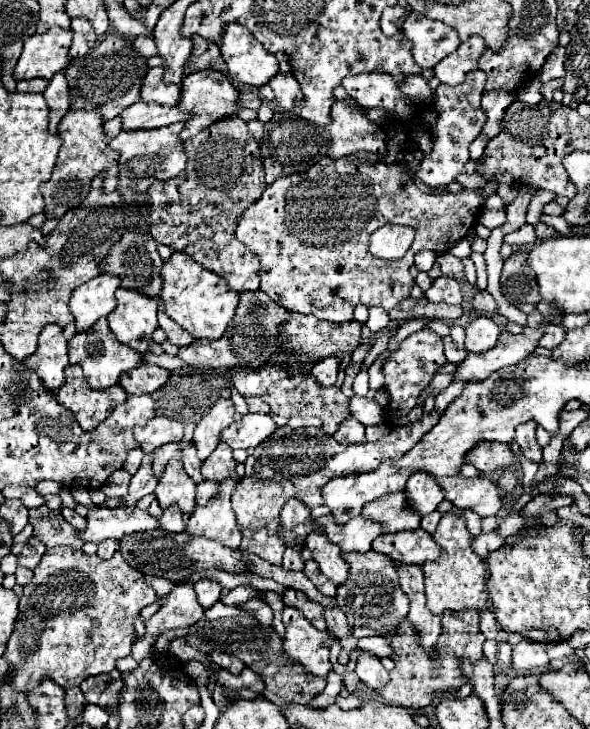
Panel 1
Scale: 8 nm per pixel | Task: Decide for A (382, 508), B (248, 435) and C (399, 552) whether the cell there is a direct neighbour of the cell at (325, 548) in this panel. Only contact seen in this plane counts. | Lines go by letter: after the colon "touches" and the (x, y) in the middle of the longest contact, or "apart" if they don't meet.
A: apart
B: apart
C: apart

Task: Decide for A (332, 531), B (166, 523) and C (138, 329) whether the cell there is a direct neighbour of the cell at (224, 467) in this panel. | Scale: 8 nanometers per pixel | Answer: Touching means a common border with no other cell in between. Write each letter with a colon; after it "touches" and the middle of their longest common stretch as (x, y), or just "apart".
A: apart
B: apart
C: apart

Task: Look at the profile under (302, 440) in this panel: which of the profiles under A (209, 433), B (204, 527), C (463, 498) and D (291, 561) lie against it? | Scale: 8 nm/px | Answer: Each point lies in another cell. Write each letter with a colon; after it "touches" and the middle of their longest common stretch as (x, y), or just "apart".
A: apart
B: touches (235, 514)
C: apart
D: touches (283, 555)

